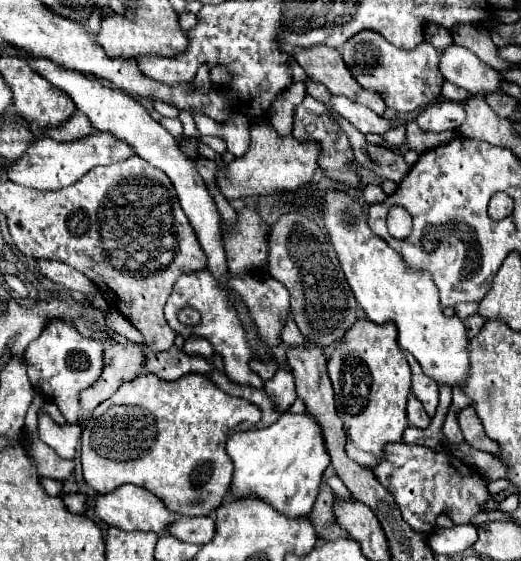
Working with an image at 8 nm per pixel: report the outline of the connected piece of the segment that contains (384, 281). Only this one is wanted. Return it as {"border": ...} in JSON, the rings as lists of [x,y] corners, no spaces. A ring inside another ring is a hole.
{"border":[[[327,191],[321,201],[321,217],[341,271],[367,317],[379,325],[393,321],[399,331],[401,349],[413,353],[427,377],[451,387],[457,383],[465,385],[469,375],[467,331],[457,315],[447,317],[441,311],[439,291],[435,289],[431,273],[407,267],[403,257],[371,231],[363,207],[349,193]]]}

